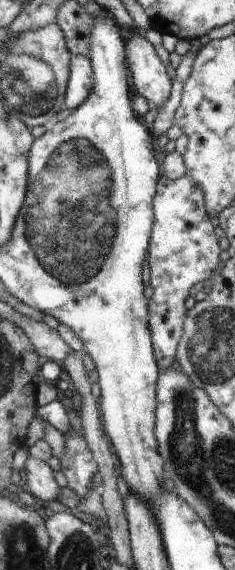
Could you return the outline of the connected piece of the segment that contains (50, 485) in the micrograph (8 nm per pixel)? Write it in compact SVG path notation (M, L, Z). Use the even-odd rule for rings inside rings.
M30 455L27 457L25 466L28 472L26 483L28 483L32 495L42 499L45 503L58 500L61 487L58 486L50 466L45 461Z

